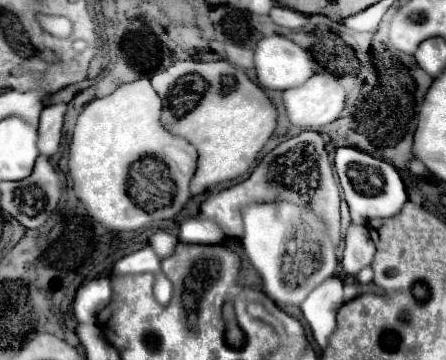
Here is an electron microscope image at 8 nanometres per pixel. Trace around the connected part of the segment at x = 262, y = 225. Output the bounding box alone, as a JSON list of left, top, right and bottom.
[244,204,336,306]

